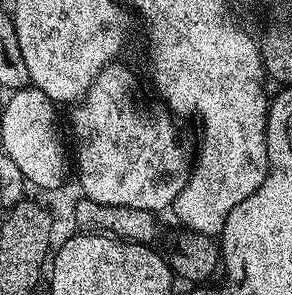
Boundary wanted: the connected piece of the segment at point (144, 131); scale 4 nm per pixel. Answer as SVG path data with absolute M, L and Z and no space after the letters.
M107 66L92 82L92 86L86 91L84 99L79 100L77 104L69 109L70 112L70 132L74 135L74 148L72 144L72 152L78 155L78 184L82 187L81 195L87 200L95 200L96 202L104 202L108 206L132 206L140 210L148 210L155 214L162 214L162 211L169 209L173 205L175 198L180 194L182 187L186 185L186 179L190 176L192 167L192 152L185 148L178 141L178 132L174 129L176 123L175 117L169 111L162 112L142 112L138 113L138 108L134 105L134 80L130 77L130 72L126 68L118 68L119 66Z

